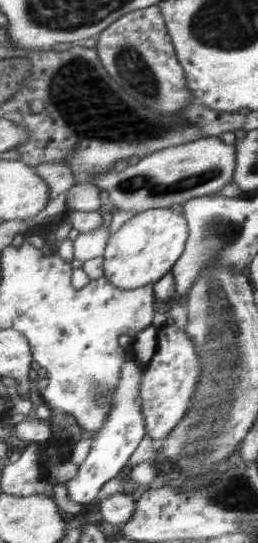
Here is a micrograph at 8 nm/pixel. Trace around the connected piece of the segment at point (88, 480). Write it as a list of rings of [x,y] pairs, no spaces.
[[[134,357],[127,361],[126,365],[123,365],[122,378],[119,379],[119,387],[114,395],[113,404],[115,407],[111,409],[111,413],[107,417],[105,425],[101,427],[99,434],[93,436],[90,452],[86,460],[79,466],[76,476],[65,483],[70,503],[84,505],[96,502],[98,491],[102,489],[104,483],[121,473],[138,443],[146,434],[145,416],[141,410],[142,400],[138,395],[138,387],[141,387],[140,375],[143,375],[143,371],[140,371],[138,366]]]

